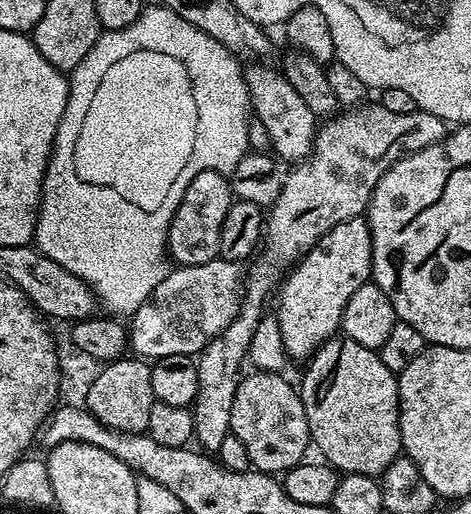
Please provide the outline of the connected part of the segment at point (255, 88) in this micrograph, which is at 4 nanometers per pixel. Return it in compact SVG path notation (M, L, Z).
M255 62L251 69L247 68L247 92L251 96L251 108L253 116L259 119L261 127L267 131L271 139L274 155L280 161L291 160L298 162L307 159L315 147L315 133L317 131L317 117L305 106L301 94L289 86L289 82L283 76L282 71L266 68L266 63Z

